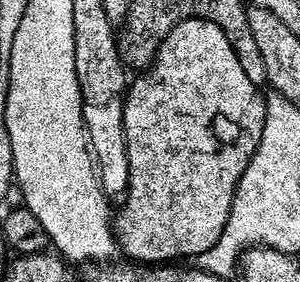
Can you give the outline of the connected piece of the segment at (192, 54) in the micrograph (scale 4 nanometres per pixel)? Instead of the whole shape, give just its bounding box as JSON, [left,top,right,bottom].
[113,18,267,266]

